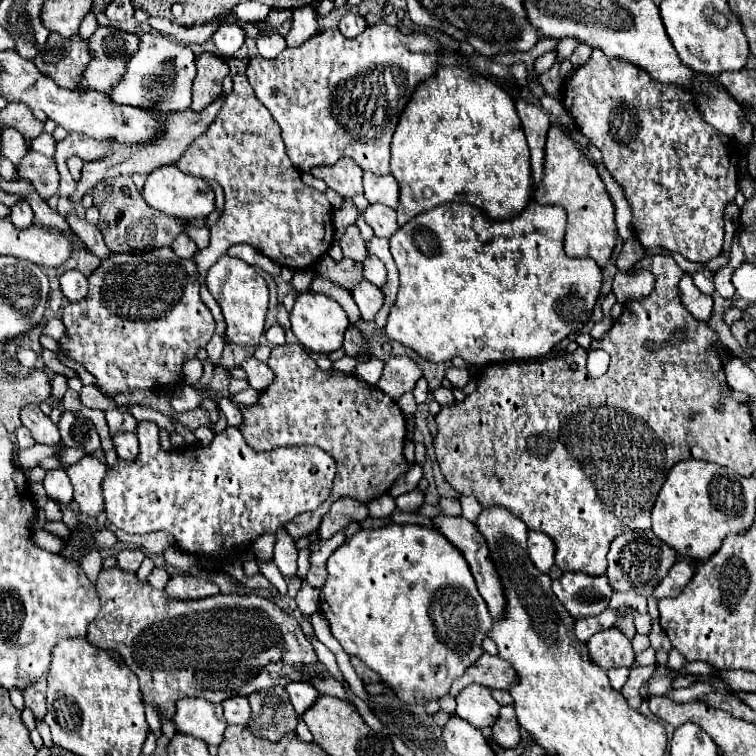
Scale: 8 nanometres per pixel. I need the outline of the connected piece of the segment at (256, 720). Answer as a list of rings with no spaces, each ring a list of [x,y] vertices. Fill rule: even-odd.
[[[282,685],[252,693],[252,695],[248,695],[248,701],[252,705],[248,729],[256,737],[278,741],[286,733],[296,729],[298,715],[292,709],[288,693]]]

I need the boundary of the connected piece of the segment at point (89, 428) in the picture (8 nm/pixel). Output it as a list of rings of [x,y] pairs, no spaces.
[[[64,411],[58,421],[58,429],[62,435],[62,443],[66,447],[84,449],[88,455],[92,455],[100,447],[100,439],[94,423],[86,419],[82,413]]]

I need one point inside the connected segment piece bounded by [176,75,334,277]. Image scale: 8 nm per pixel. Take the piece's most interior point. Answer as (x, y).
(267, 206)

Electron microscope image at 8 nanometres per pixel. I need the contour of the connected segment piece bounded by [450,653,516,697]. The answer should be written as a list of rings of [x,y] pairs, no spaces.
[[[484,653],[476,665],[472,665],[458,681],[454,681],[450,695],[456,697],[456,693],[460,693],[466,685],[484,685],[488,689],[504,689],[508,691],[512,683],[516,683],[516,671],[512,669],[512,665],[508,665],[508,661],[500,659],[500,657],[492,657],[488,653]]]

